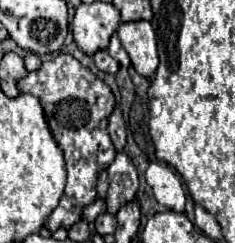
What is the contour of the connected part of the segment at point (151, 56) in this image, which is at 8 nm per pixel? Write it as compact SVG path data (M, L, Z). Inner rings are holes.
M126 22L118 28L118 38L126 48L132 66L138 74L152 78L158 68L158 52L156 52L156 34L150 22Z

